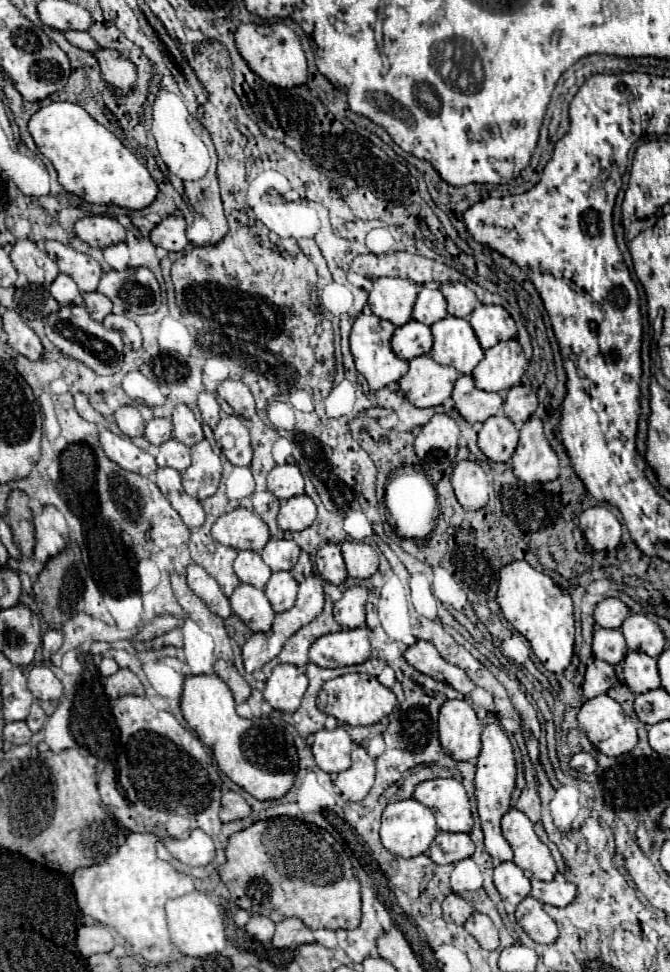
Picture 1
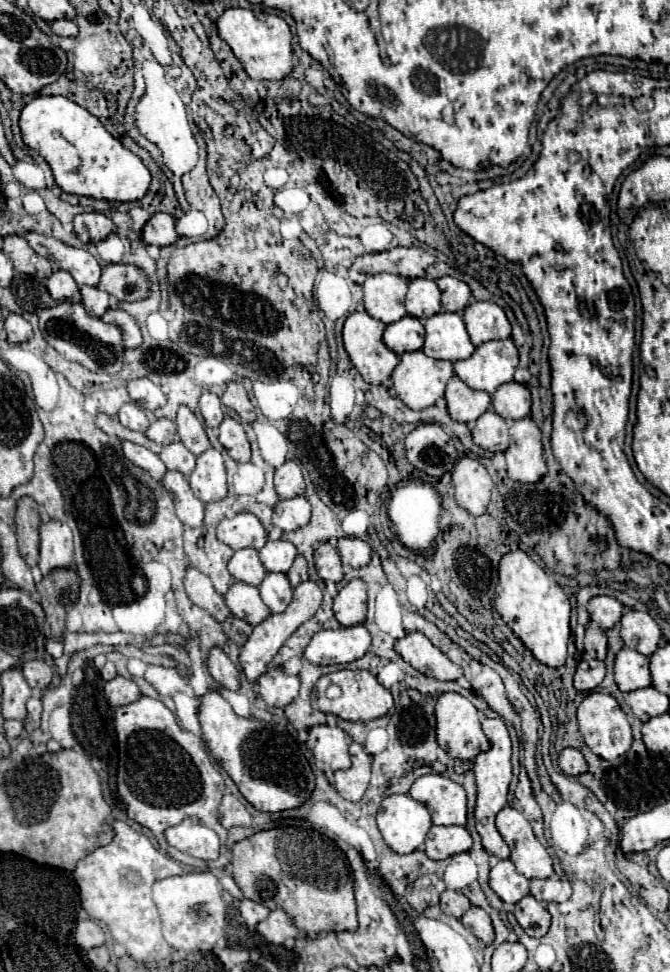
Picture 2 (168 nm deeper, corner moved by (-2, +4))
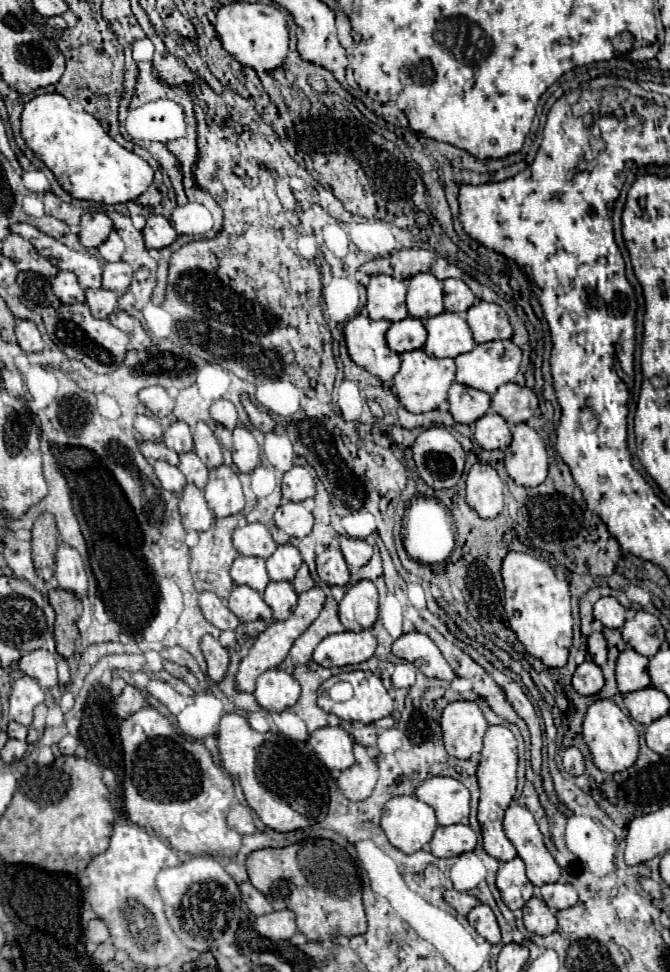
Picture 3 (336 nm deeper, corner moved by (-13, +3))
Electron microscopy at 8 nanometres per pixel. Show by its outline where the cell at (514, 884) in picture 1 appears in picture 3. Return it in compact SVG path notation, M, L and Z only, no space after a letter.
M514 858L510 862L504 862L498 870L496 888L502 896L502 902L514 912L522 908L534 894L534 886L526 878L524 862L520 858Z

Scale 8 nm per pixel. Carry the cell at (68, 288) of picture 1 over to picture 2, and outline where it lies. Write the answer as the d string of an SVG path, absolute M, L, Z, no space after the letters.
M55 271L55 273L47 279L47 289L49 289L51 297L53 297L57 303L63 303L63 301L79 303L79 301L81 301L79 287L77 287L75 279L71 277L71 273L67 273L67 271Z

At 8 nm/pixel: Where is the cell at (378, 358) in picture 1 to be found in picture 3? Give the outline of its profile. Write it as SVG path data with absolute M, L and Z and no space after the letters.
M364 314L348 320L344 340L352 362L380 380L392 380L400 370L400 356L386 346L386 320L370 320Z

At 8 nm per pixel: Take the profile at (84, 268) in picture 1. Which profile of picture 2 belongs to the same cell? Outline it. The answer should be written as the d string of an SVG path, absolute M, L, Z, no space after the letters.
M27 233L27 241L33 251L51 261L53 269L65 269L73 275L77 285L97 285L101 277L99 261L81 247L69 247L59 239L41 235L41 233Z

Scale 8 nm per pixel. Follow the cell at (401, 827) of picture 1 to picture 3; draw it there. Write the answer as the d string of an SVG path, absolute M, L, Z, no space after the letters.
M394 796L384 804L380 826L394 848L414 854L432 840L438 822L434 810L416 796Z

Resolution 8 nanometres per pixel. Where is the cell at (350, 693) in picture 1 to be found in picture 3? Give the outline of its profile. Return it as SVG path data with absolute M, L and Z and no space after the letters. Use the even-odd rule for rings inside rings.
M370 670L366 672L346 672L346 674L336 674L328 678L320 688L318 688L318 706L324 712L336 714L342 720L348 722L362 722L370 724L372 720L390 716L394 710L394 700L390 698L388 690L382 686L382 680L374 676ZM346 680L354 688L354 696L346 702L334 702L328 696L328 690L332 684Z

